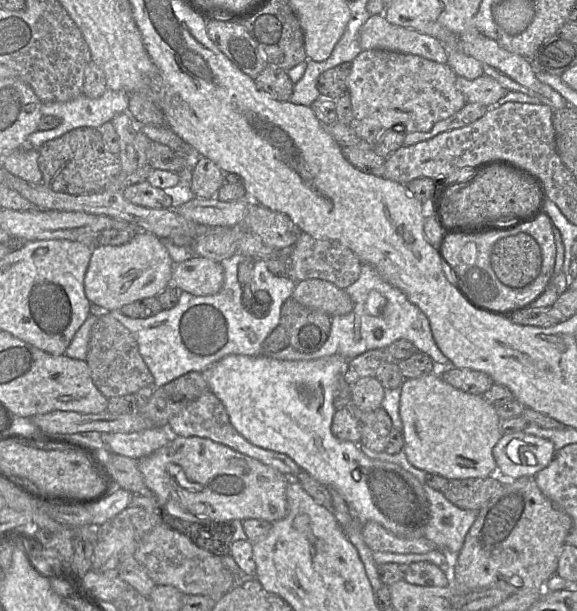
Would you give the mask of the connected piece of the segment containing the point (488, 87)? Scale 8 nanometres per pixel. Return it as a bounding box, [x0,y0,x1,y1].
[455,74,509,107]

